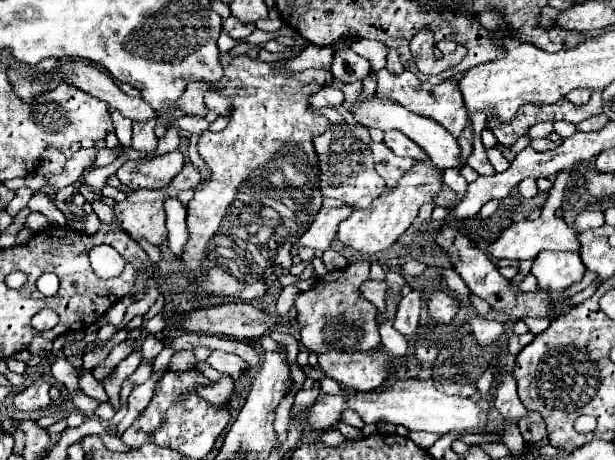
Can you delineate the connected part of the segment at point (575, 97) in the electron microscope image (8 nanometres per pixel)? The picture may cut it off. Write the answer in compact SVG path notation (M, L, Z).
M580 88L580 90L572 90L566 98L572 102L572 104L576 104L576 106L582 106L582 104L586 104L588 100L590 100L590 94L592 94L594 90L590 90L590 88Z

